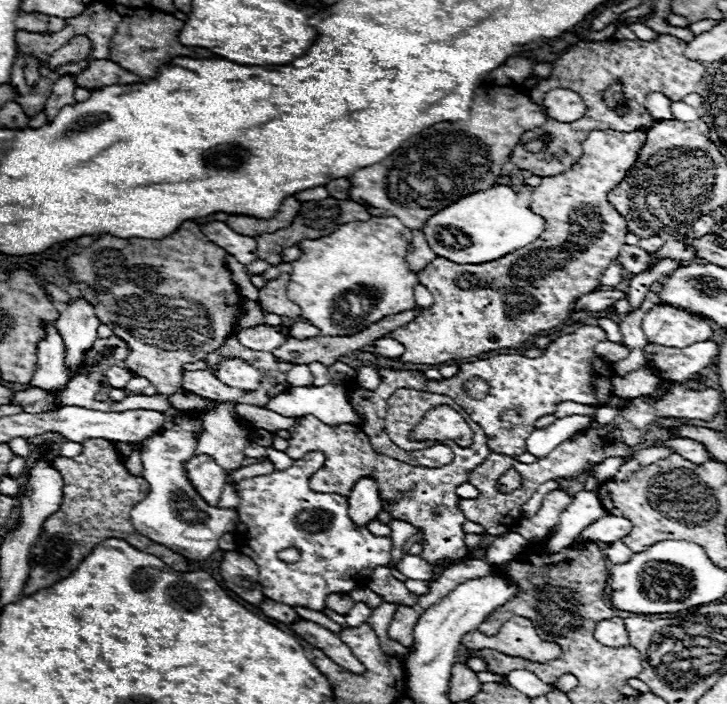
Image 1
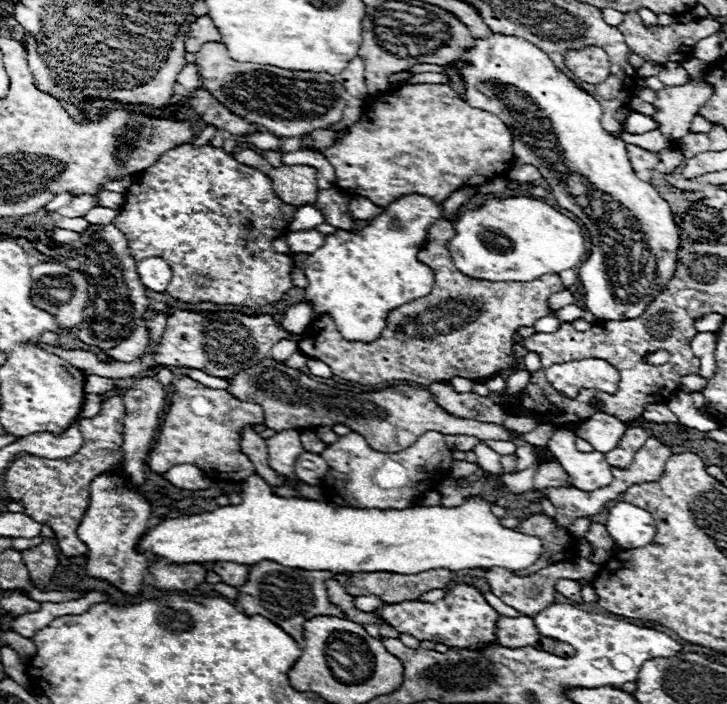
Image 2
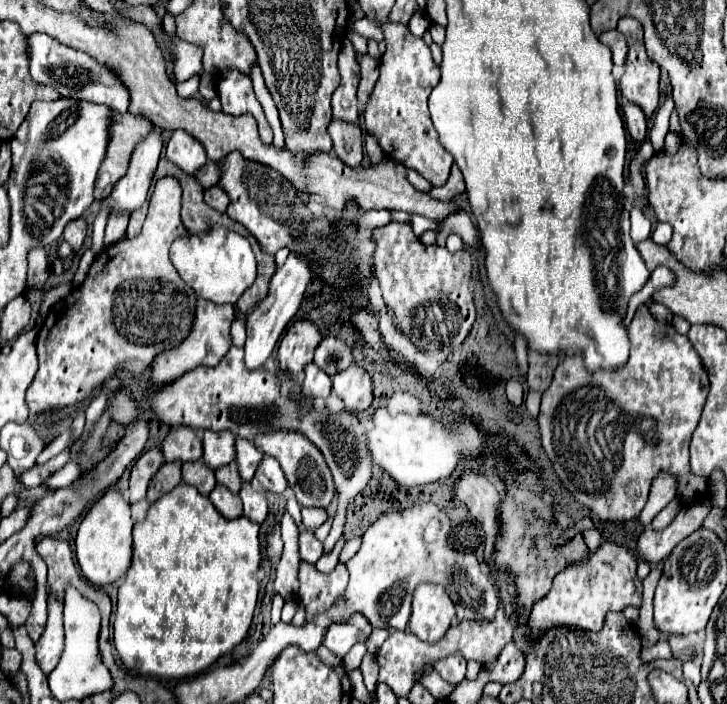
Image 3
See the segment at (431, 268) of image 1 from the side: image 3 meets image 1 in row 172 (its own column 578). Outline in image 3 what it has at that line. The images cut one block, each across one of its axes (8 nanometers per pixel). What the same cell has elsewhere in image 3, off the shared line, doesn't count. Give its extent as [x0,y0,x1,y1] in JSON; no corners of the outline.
[530,542,642,638]

